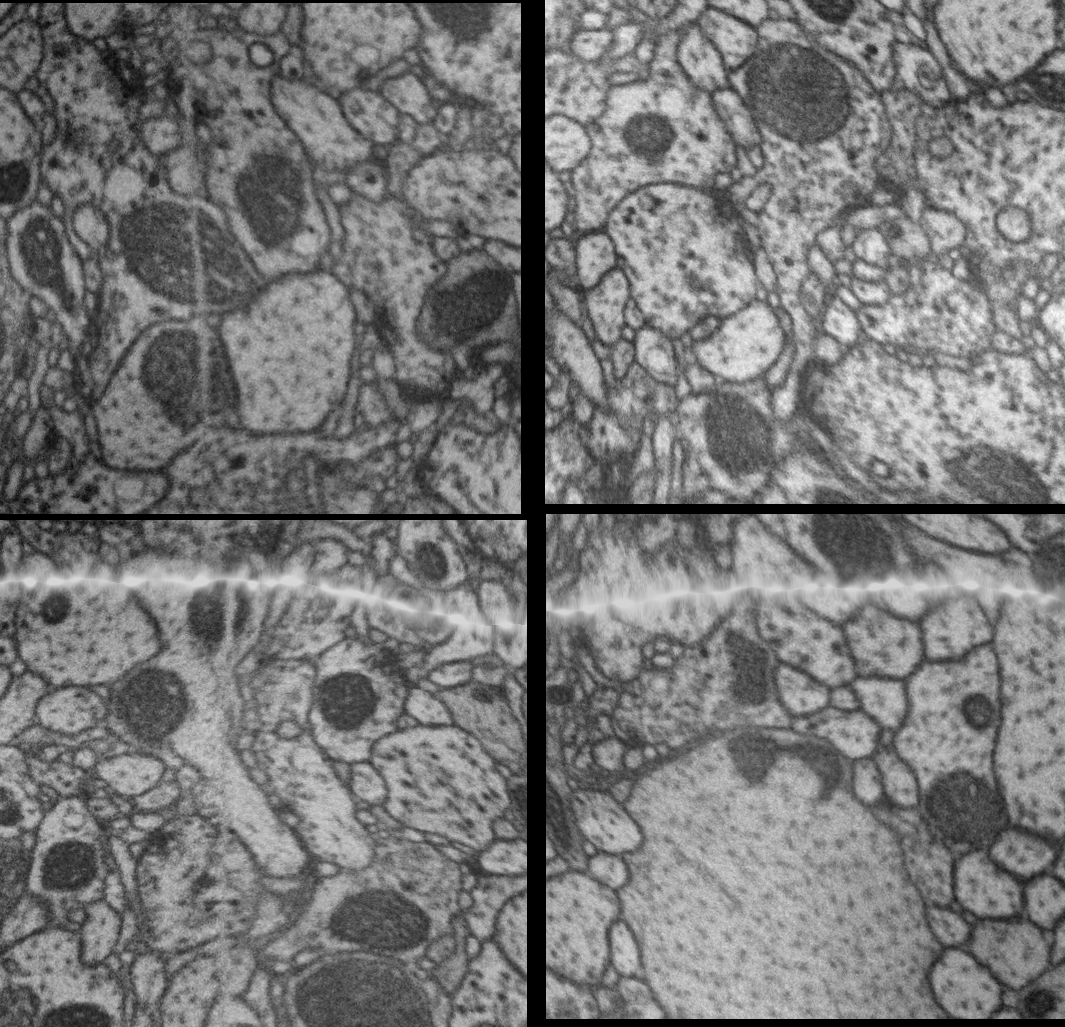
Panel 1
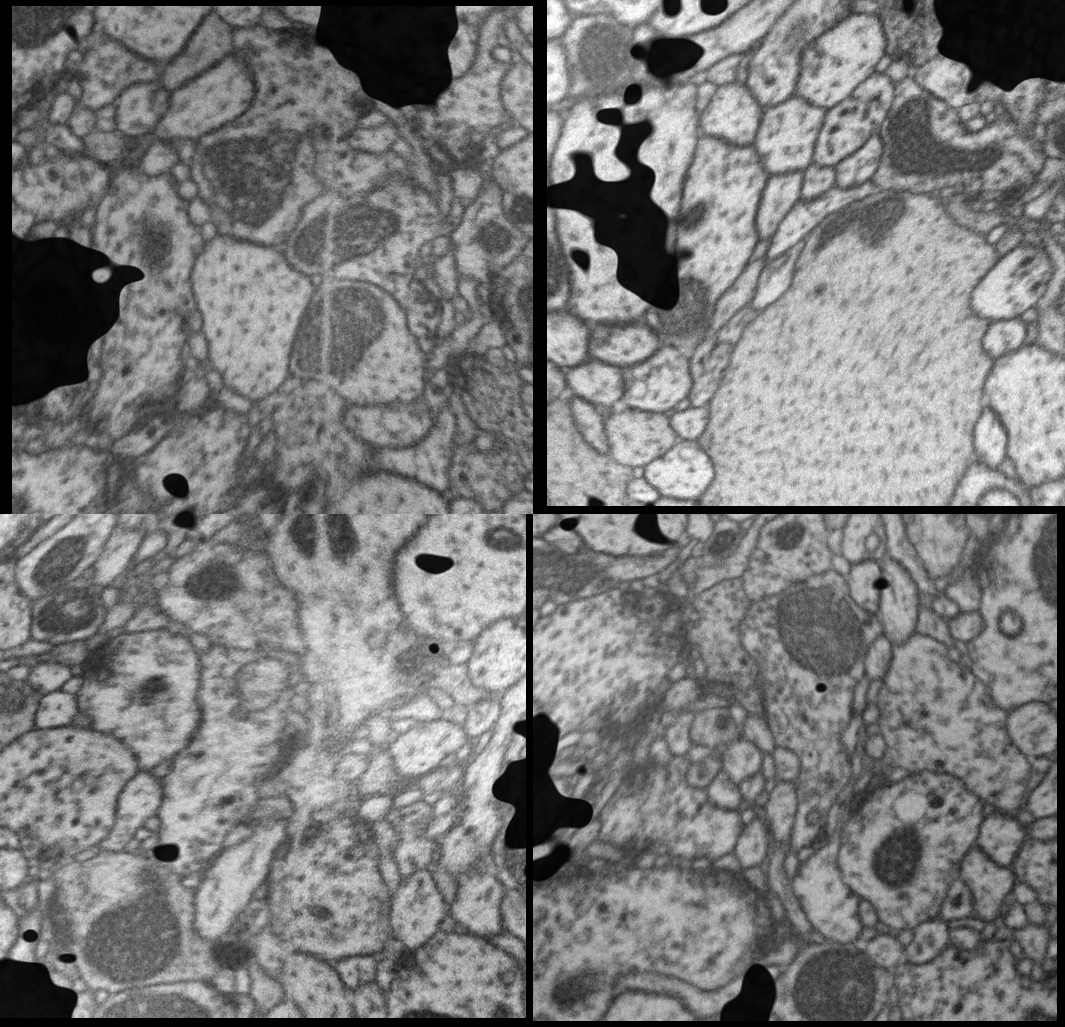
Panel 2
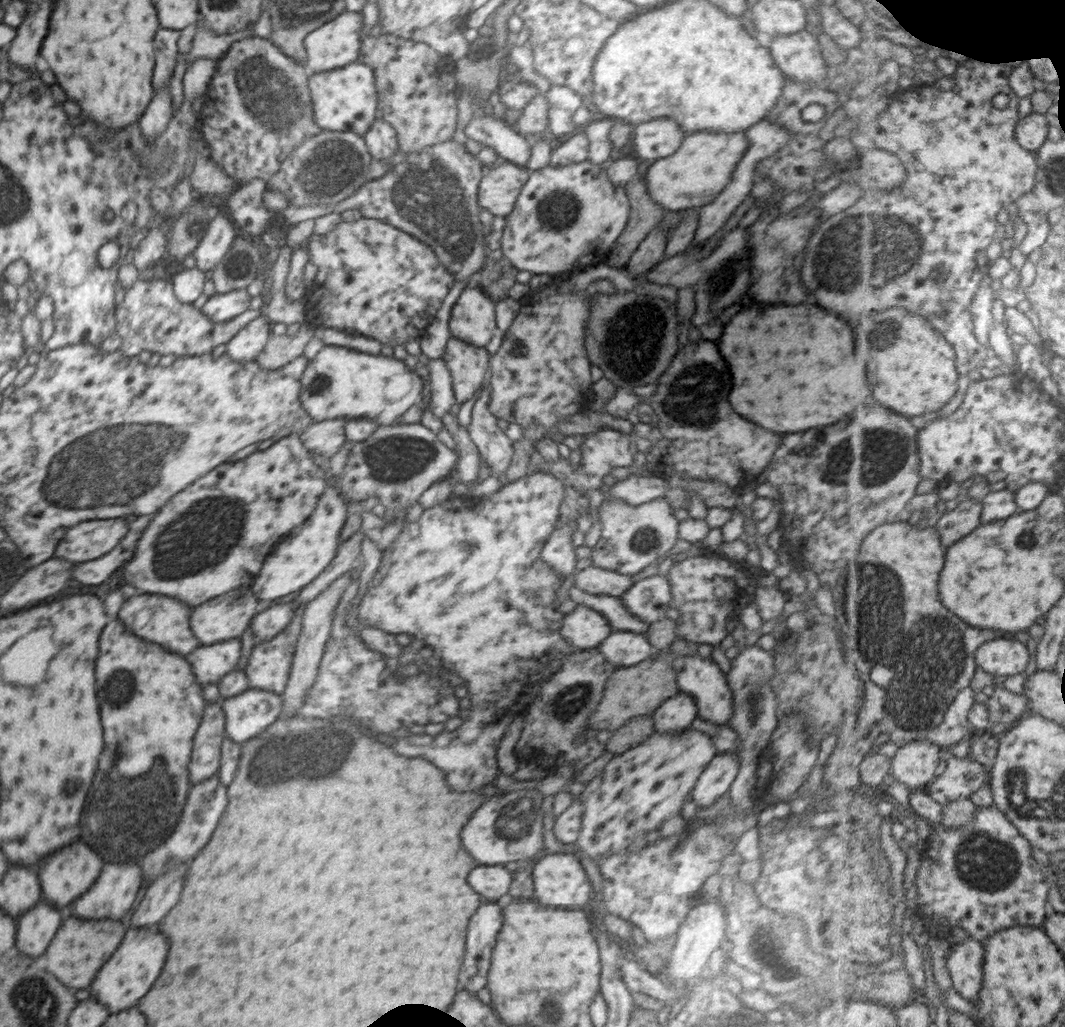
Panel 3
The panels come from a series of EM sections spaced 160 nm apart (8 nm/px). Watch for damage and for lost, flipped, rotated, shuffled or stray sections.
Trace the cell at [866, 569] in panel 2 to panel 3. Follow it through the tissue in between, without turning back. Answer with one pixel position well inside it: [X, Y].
[344, 100]

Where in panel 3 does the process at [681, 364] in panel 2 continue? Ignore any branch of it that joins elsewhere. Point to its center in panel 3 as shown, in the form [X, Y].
[111, 898]

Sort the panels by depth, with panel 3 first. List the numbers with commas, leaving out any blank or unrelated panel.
3, 1, 2

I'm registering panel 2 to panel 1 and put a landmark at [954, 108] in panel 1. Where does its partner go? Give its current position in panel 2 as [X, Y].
[683, 597]

